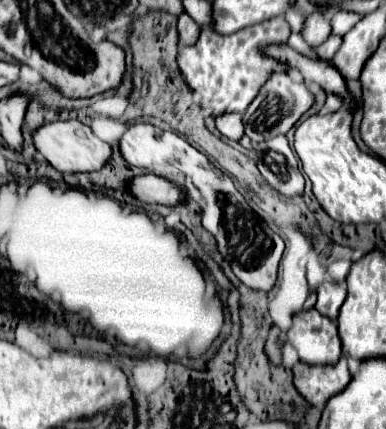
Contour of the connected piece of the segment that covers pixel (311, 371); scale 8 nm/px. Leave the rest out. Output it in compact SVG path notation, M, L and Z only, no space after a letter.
M344 356L334 366L310 366L310 364L298 362L292 368L292 372L294 372L296 390L314 408L324 408L324 404L334 394L342 392L352 380Z

